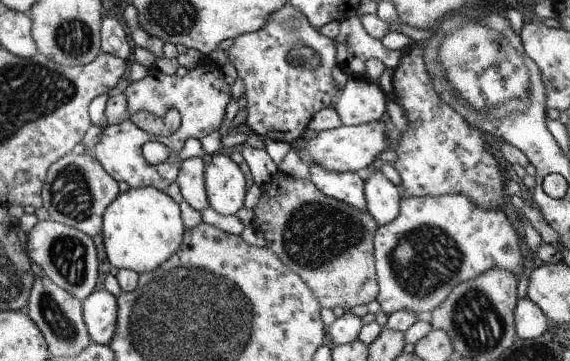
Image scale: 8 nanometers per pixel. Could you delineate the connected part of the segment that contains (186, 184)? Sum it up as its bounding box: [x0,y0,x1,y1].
[176,156,210,213]

